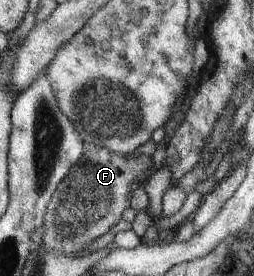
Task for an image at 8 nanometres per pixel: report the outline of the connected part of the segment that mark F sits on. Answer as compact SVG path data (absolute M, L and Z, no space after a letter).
M92 148L83 154L78 163L62 178L56 186L48 203L44 222L41 247L33 247L34 252L41 249L54 250L66 256L76 257L87 254L87 247L122 219L124 210L130 204L132 183L146 174L153 165L152 156L130 156L110 153L107 149Z

